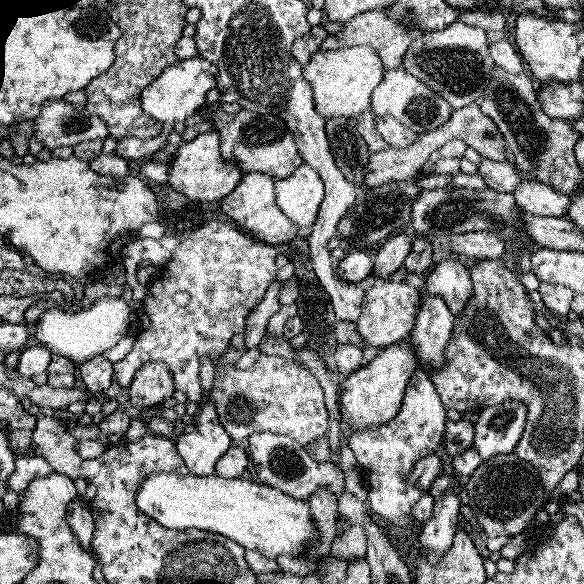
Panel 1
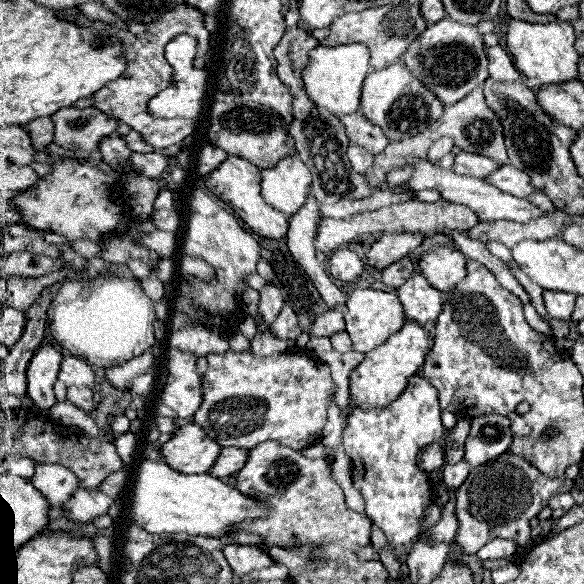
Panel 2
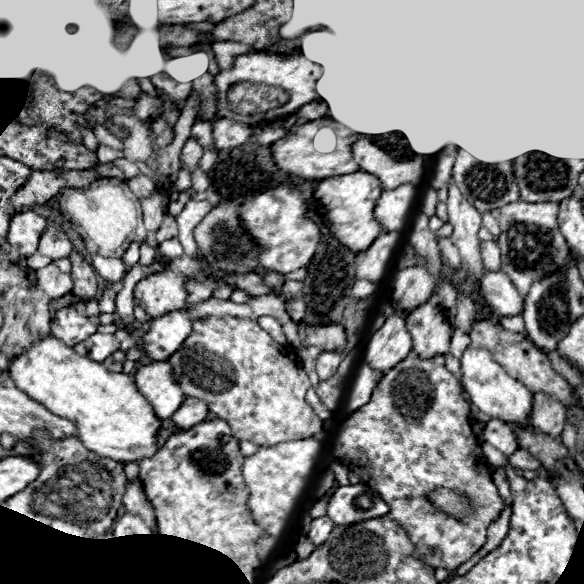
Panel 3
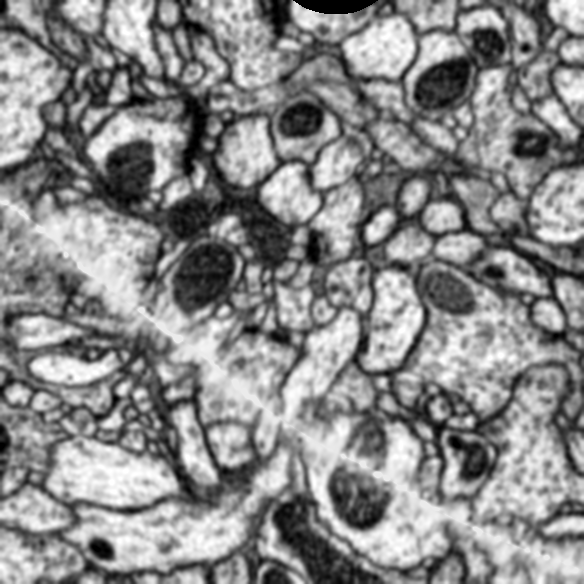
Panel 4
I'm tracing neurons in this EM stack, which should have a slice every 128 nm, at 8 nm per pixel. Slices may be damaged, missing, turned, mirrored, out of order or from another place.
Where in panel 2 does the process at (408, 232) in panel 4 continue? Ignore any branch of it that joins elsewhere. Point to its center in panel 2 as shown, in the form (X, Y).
(422, 302)

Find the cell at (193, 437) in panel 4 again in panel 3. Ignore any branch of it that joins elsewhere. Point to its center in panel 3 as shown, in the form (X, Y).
(168, 332)

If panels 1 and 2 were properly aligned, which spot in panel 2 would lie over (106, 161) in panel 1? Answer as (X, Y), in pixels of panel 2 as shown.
(121, 152)

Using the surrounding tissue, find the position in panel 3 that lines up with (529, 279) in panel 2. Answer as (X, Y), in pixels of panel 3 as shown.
(482, 399)

